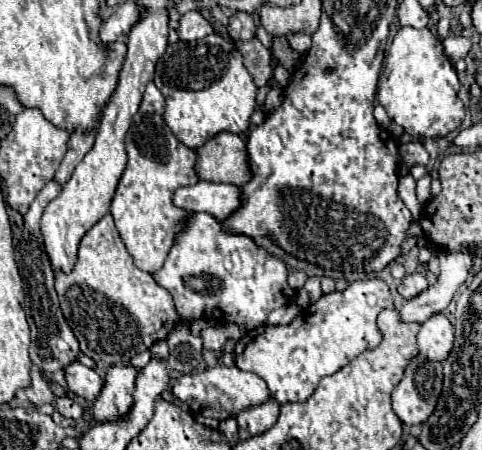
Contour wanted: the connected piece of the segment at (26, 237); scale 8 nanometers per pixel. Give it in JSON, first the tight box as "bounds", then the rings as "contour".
{"bounds":[16,182,80,372],"contour":[[[48,182],[28,208],[24,216],[24,230],[22,230],[22,244],[16,246],[16,262],[20,268],[20,276],[24,280],[24,292],[26,292],[26,316],[32,332],[32,344],[30,344],[30,358],[36,368],[42,372],[58,372],[64,370],[70,362],[74,362],[80,354],[78,340],[74,338],[74,332],[70,330],[66,318],[60,312],[58,296],[54,290],[54,272],[50,266],[50,260],[44,250],[42,234],[40,234],[40,218],[44,208],[48,206],[50,200],[54,200],[60,194],[62,186],[58,182]]]}

